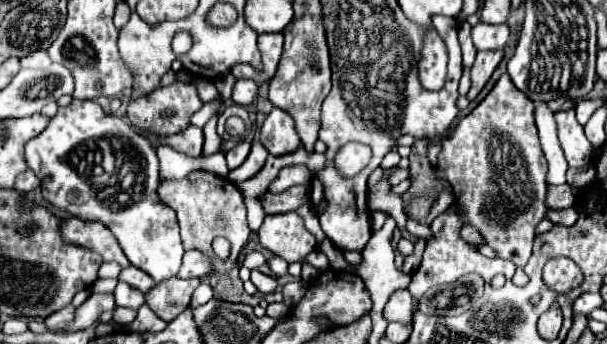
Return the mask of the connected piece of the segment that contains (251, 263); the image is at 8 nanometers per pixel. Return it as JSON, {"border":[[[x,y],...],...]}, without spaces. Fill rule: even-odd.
{"border":[[[251,251],[251,253],[245,255],[243,265],[245,265],[247,269],[259,269],[261,265],[265,265],[265,255],[263,255],[263,253],[255,253],[255,251]]]}

